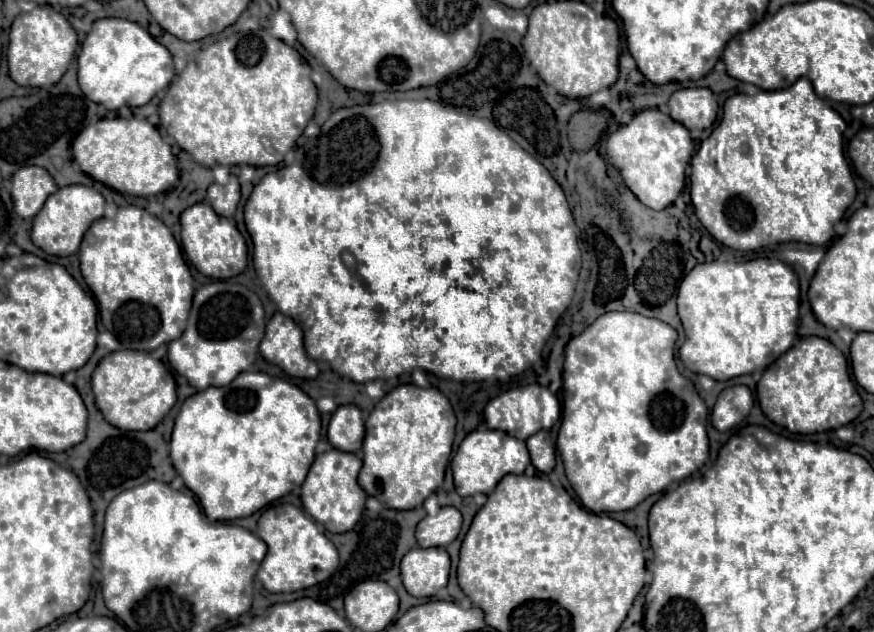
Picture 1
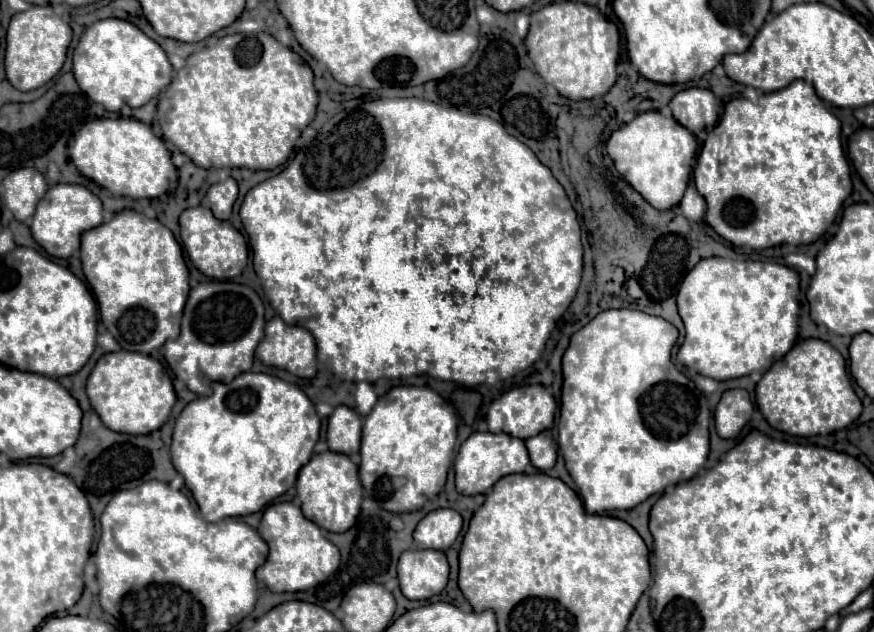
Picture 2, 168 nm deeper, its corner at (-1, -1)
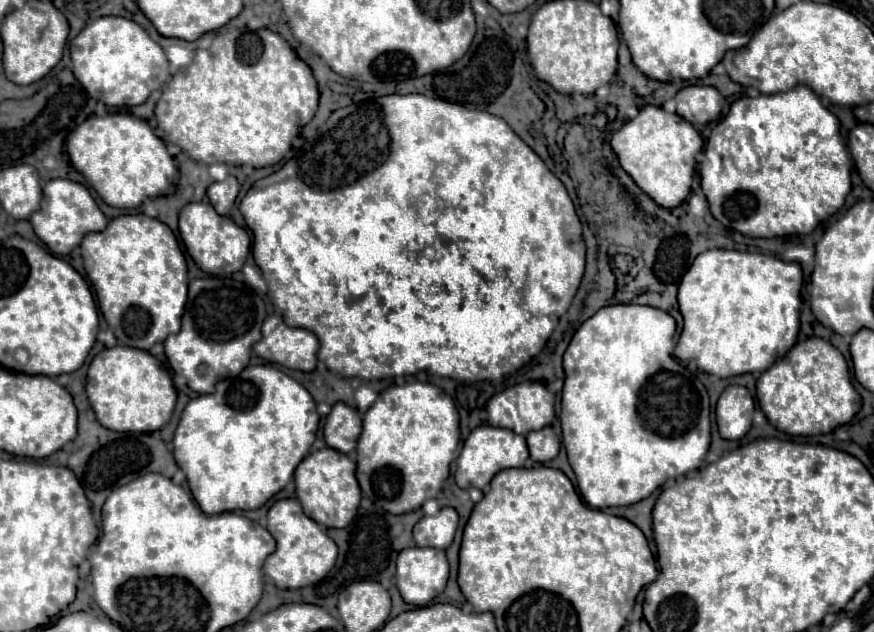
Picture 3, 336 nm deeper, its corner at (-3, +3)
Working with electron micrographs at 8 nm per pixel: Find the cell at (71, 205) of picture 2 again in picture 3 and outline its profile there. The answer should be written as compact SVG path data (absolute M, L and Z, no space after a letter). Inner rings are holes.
M56 178L56 180L46 182L42 192L44 194L42 194L40 210L30 216L30 222L32 222L32 228L34 228L36 236L48 246L48 250L52 254L66 256L82 242L82 238L86 234L102 232L106 228L106 224L108 224L106 216L100 212L94 198L90 196L90 192L82 184L72 182L72 180Z

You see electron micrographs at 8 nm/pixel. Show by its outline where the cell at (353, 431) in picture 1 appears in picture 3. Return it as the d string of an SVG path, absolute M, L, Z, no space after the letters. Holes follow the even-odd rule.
M338 402L326 418L324 424L324 440L328 448L338 452L352 452L356 448L356 440L362 432L362 418L358 412L344 402Z

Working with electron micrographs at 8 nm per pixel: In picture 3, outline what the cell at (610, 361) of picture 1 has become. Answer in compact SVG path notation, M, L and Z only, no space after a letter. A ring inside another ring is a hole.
M614 304L600 308L592 318L588 318L572 336L566 352L564 352L564 390L561 396L560 424L562 427L562 445L568 452L568 462L576 474L578 491L590 508L608 508L608 506L630 506L644 498L648 498L656 488L660 488L668 478L684 476L692 470L698 470L706 458L710 446L710 404L704 392L704 398L698 394L696 384L688 382L688 372L682 368L674 356L674 338L676 322L668 312L658 308L640 304Z

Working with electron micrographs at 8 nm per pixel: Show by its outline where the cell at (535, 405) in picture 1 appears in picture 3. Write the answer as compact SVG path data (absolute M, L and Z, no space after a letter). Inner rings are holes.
M522 382L512 388L506 388L500 394L494 394L490 398L490 404L486 406L486 412L490 426L508 428L526 436L532 430L542 430L554 420L554 394L546 390L542 382Z

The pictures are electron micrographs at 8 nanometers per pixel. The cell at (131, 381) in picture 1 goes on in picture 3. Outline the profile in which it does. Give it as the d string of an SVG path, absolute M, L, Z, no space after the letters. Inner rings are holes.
M114 346L94 356L88 368L86 394L98 422L114 432L154 432L172 416L176 388L170 372L146 350Z

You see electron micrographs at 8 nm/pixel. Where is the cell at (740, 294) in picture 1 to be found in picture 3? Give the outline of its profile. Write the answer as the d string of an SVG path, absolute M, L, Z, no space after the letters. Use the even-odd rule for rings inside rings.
M706 250L694 258L694 264L688 268L688 272L682 276L680 288L678 288L678 304L680 312L684 316L684 328L680 332L678 344L676 344L676 358L679 363L690 373L695 374L697 371L716 374L718 378L730 378L746 372L764 372L768 370L776 360L786 356L786 352L796 344L800 328L800 305L802 288L802 268L796 262L784 262L780 258L768 254L758 254L758 252L736 252L736 250Z

